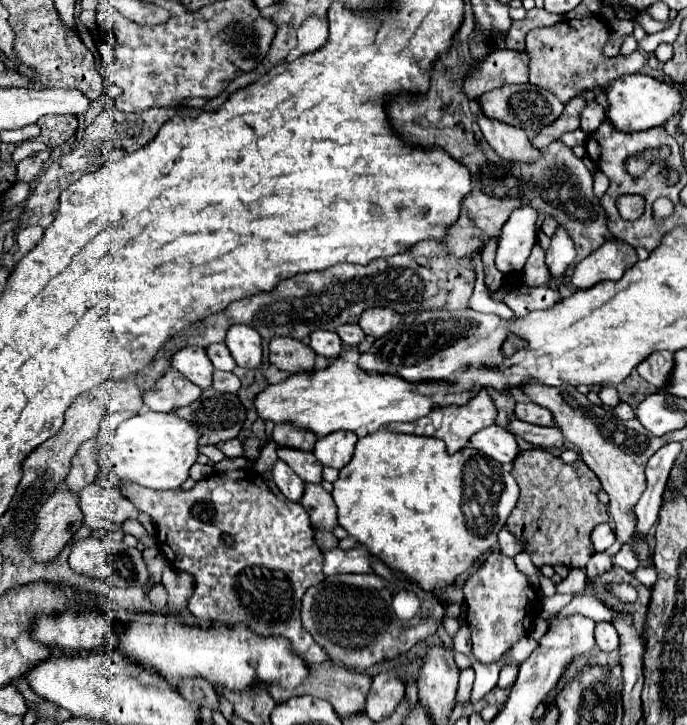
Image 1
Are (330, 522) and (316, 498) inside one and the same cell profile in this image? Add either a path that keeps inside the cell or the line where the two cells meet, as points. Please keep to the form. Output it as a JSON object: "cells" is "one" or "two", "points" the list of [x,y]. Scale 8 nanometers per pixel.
{"cells":"one","points":[[325,507]]}

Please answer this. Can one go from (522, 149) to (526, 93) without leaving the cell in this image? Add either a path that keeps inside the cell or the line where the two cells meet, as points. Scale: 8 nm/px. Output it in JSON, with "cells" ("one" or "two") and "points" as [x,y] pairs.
{"cells":"two","points":[[477,108],[494,120],[501,120],[506,124],[510,124],[510,126],[522,128],[522,130],[526,131]]}

